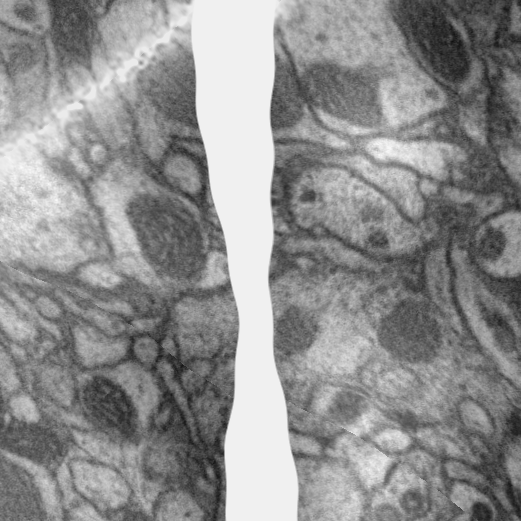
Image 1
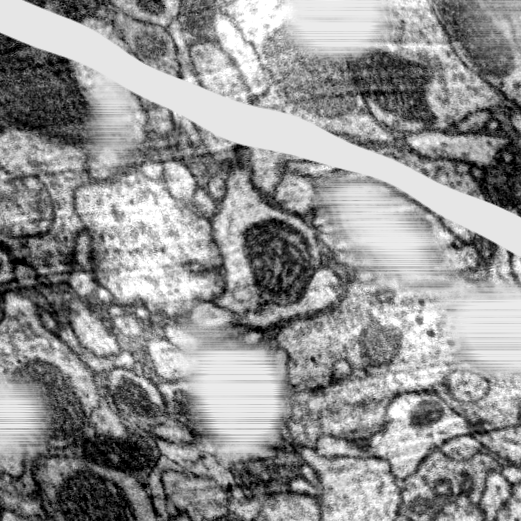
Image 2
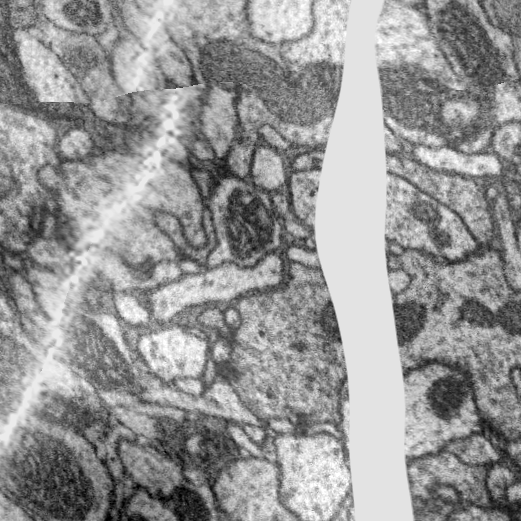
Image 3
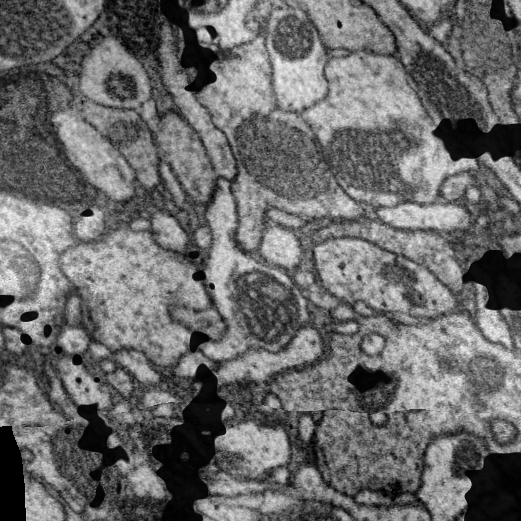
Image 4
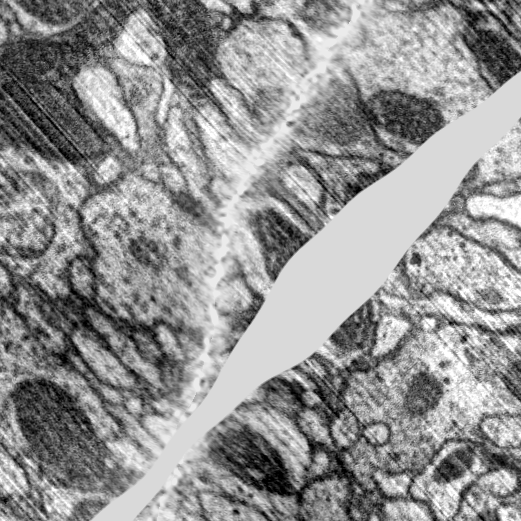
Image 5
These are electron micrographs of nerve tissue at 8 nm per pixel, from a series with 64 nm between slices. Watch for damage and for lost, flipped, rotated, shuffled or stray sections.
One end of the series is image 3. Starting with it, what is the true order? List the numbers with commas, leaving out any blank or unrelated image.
3, 4, 2, 1, 5

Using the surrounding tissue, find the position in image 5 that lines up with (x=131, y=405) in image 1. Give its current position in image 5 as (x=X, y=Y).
(x=276, y=451)

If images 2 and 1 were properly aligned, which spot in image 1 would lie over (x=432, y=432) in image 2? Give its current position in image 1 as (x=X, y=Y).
(x=361, y=420)

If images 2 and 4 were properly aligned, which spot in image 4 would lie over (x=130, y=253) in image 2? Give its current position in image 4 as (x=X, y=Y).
(x=120, y=307)

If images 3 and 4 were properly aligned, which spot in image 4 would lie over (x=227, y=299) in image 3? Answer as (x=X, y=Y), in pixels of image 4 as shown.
(x=262, y=379)

